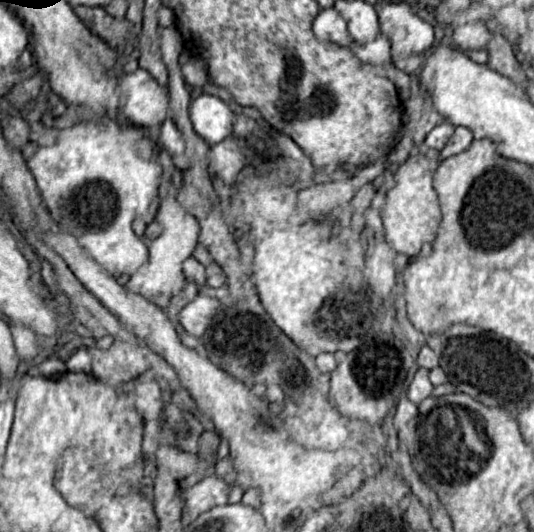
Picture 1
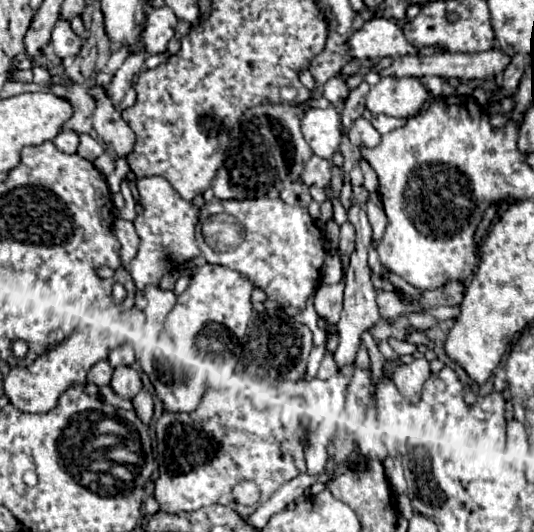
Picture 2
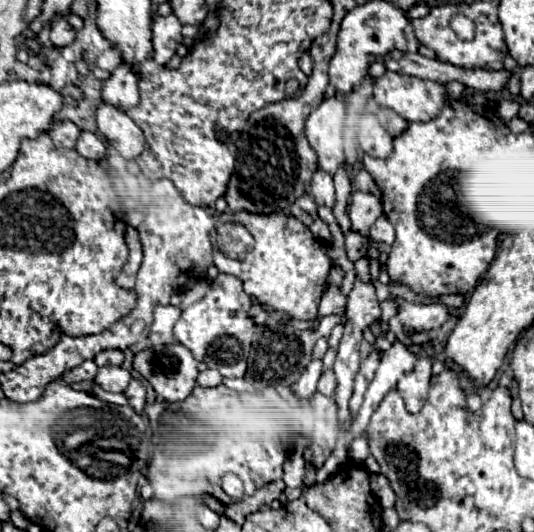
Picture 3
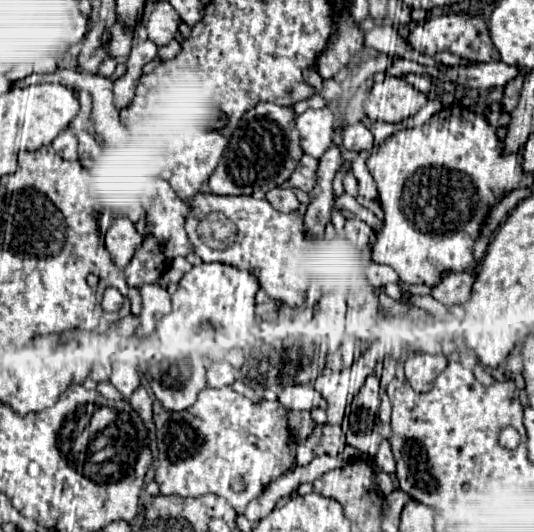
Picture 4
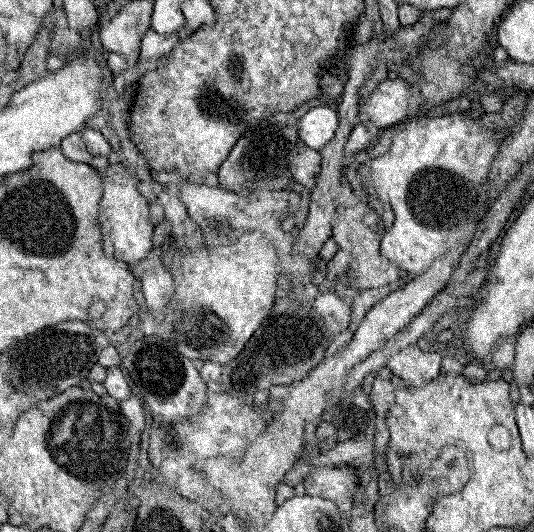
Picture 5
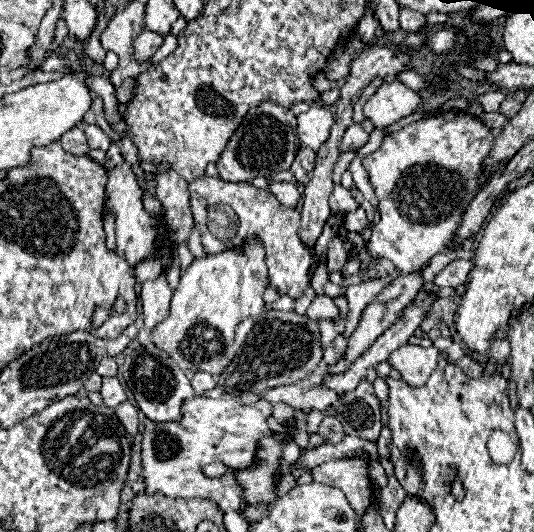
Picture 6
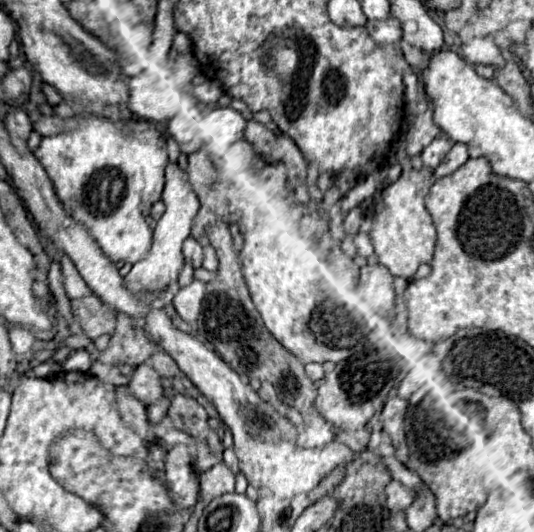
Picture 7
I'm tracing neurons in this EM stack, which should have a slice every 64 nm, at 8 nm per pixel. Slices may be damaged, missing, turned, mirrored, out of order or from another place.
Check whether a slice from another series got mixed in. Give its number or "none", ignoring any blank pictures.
none

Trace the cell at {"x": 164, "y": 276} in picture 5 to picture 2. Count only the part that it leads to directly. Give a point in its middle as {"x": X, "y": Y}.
{"x": 160, "y": 303}

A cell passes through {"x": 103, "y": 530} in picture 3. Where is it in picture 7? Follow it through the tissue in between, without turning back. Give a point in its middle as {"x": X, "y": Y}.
{"x": 397, "y": 499}

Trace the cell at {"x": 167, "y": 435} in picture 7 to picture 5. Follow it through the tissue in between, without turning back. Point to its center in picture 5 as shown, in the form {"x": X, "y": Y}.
{"x": 347, "y": 454}

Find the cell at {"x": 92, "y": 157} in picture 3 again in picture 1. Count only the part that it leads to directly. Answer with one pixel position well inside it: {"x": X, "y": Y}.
{"x": 438, "y": 137}

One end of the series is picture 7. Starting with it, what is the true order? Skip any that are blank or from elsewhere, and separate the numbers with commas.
7, 1, 5, 6, 4, 2, 3

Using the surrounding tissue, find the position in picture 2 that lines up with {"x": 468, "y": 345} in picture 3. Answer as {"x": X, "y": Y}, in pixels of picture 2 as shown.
{"x": 463, "y": 351}

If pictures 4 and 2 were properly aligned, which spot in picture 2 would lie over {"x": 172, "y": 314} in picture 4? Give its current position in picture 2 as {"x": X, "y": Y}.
{"x": 176, "y": 309}

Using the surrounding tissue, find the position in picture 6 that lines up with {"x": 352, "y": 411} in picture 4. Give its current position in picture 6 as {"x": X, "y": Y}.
{"x": 348, "y": 406}

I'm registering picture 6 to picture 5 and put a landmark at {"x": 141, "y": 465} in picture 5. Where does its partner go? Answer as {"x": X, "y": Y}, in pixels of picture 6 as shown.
{"x": 133, "y": 469}

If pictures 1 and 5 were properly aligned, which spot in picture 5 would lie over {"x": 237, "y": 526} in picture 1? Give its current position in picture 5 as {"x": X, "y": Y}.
{"x": 299, "y": 518}

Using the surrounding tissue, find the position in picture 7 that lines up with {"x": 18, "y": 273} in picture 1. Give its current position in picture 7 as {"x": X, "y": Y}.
{"x": 25, "y": 275}

